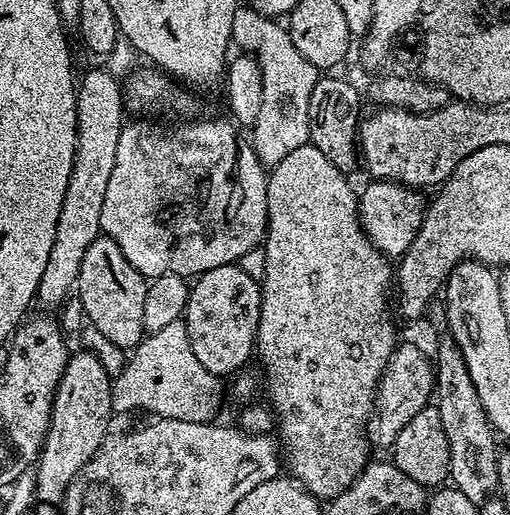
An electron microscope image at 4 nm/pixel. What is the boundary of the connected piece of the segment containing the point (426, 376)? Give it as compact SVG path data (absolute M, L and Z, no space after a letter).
M402 340L393 348L391 359L383 371L377 384L377 398L373 401L371 418L371 441L385 451L392 450L395 439L419 411L430 404L433 395L433 374L435 365L432 360L425 358L425 353L417 345Z

